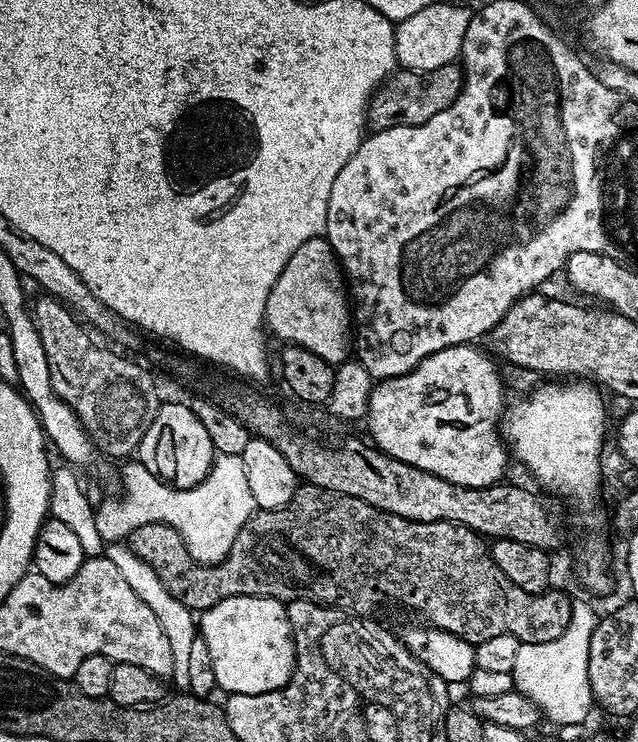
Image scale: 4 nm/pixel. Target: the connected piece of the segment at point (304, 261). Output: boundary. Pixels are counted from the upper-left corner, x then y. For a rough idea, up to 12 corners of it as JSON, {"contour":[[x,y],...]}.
{"contour":[[310,238],[266,302],[267,331],[333,366],[354,344],[336,251]]}

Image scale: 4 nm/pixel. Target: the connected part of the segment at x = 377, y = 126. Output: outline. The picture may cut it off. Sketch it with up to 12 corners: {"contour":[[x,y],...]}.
{"contour":[[459,63],[397,71],[368,102],[372,132],[418,126],[464,89]]}

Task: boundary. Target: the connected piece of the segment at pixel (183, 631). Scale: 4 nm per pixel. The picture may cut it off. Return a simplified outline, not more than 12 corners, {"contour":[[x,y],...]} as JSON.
{"contour":[[125,543],[105,556],[146,603],[170,643],[180,692],[190,686],[188,659],[198,638],[193,611],[164,588]]}

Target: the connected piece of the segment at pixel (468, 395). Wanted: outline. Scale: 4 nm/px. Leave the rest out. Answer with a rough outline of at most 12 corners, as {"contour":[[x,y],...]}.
{"contour":[[472,344],[379,381],[375,447],[458,486],[501,483],[506,399]]}

